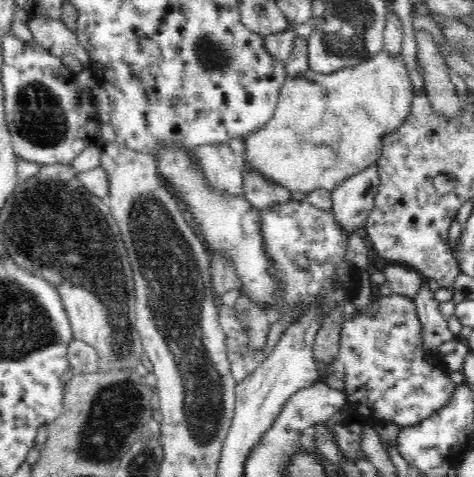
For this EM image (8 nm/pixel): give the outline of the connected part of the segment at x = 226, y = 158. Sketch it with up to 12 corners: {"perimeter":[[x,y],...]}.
{"perimeter":[[228,143],[188,151],[210,187],[242,195],[242,168]]}

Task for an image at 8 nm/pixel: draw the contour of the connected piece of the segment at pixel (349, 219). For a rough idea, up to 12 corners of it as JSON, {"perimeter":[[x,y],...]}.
{"perimeter":[[374,163],[332,190],[331,211],[346,234],[365,226],[379,180]]}

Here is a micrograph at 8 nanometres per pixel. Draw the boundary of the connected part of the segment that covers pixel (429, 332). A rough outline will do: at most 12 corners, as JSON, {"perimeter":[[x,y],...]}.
{"perimeter":[[424,283],[413,298],[422,323],[422,345],[436,354],[456,338]]}

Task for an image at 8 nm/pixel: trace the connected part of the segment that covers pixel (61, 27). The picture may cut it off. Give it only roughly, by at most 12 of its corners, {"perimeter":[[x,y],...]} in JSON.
{"perimeter":[[36,14],[29,30],[53,56],[89,55],[64,23]]}

